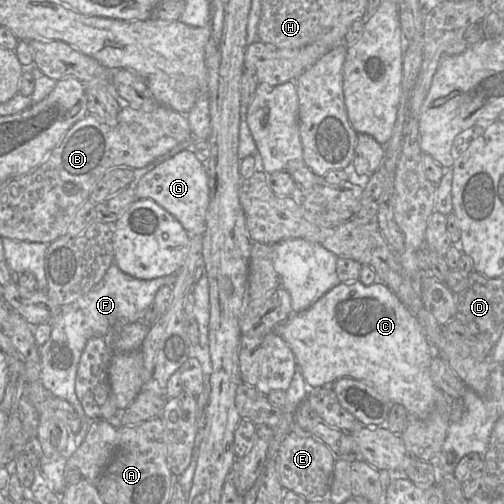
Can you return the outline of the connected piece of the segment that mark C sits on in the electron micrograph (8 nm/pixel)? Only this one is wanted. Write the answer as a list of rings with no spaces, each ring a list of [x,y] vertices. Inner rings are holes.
[[[359,280],[339,283],[309,308],[292,314],[275,331],[292,350],[309,389],[331,386],[341,378],[353,378],[371,385],[391,403],[402,404],[411,418],[424,419],[434,409],[439,390],[430,373],[434,350],[417,319],[379,281],[369,286]]]

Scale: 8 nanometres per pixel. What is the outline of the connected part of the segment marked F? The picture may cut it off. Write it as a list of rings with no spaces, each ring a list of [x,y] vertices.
[[[116,263],[106,271],[102,280],[88,293],[71,304],[60,308],[59,315],[52,322],[50,338],[39,347],[41,373],[40,381],[54,396],[66,400],[80,418],[81,426],[74,435],[76,447],[82,444],[93,420],[89,418],[75,392],[75,379],[82,352],[92,337],[109,337],[129,323],[144,321],[150,311],[160,287],[172,286],[176,274],[152,280],[141,280],[124,273]]]

